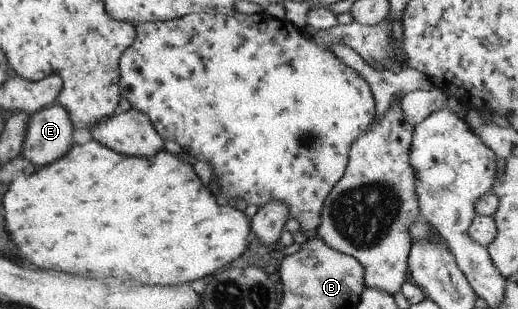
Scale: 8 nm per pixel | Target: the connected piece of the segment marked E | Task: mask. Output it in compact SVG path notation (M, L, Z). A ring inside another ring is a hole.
M59 103L30 115L21 156L37 167L61 159L74 145L70 113Z

